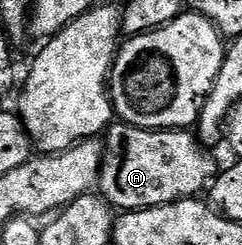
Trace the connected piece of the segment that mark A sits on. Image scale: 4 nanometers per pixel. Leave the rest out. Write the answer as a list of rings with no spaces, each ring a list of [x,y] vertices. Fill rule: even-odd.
[[[115,122],[103,140],[97,192],[112,209],[123,212],[140,212],[143,208],[189,200],[198,197],[199,191],[202,188],[204,191],[215,179],[217,167],[211,156],[214,155],[204,151],[190,131],[134,128],[131,124]]]

